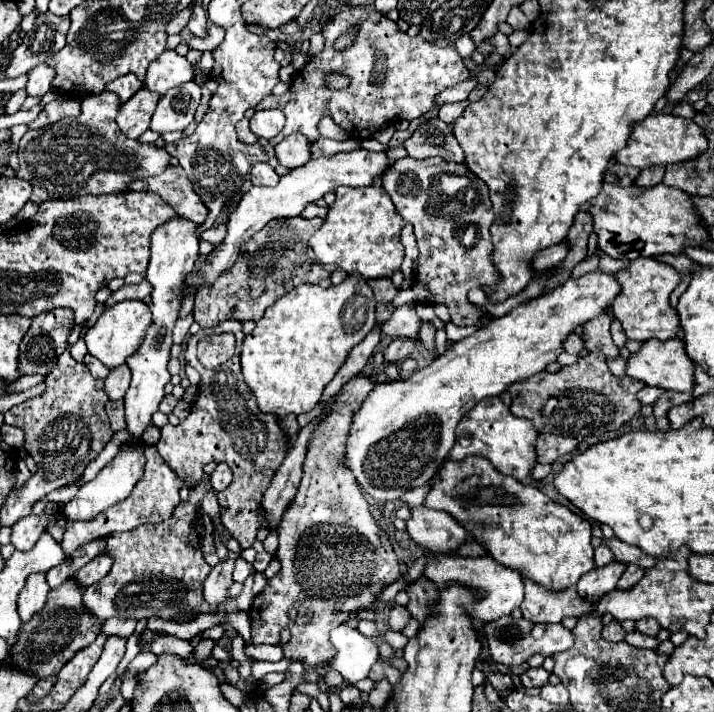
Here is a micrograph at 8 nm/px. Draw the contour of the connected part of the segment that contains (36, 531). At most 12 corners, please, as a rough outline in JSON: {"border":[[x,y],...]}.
{"border":[[29,514],[13,526],[11,544],[31,550],[49,522],[47,514]]}

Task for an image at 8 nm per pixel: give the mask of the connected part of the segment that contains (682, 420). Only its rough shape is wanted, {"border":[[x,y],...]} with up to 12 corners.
{"border":[[689,404],[669,410],[671,428],[681,428],[689,422]]}

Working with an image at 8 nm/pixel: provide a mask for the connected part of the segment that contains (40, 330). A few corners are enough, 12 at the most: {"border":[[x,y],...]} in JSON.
{"border":[[73,310],[39,314],[19,346],[19,370],[47,376],[67,350]]}

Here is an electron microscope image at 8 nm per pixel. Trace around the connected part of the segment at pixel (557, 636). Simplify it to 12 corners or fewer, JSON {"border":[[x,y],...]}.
{"border":[[513,616],[485,624],[491,656],[519,666],[573,646],[563,624]]}

